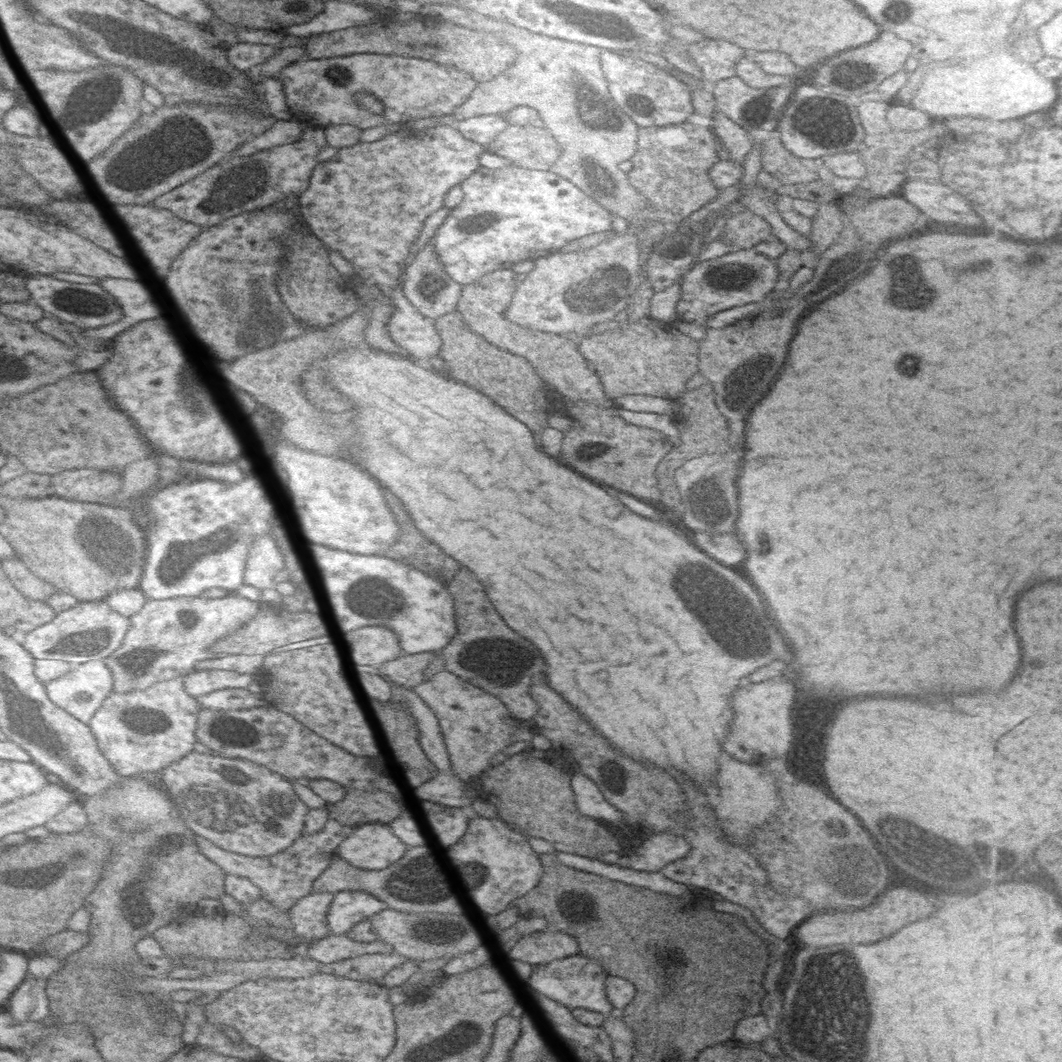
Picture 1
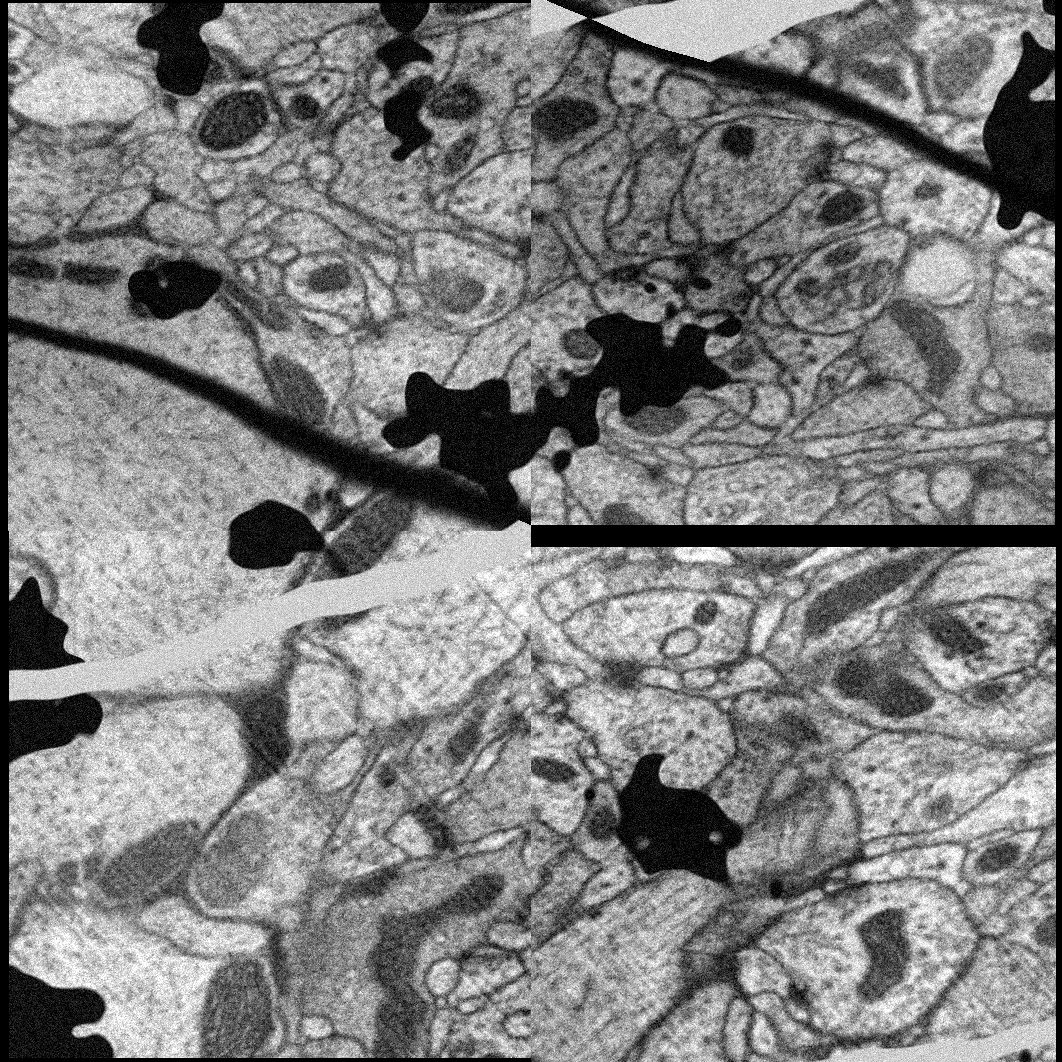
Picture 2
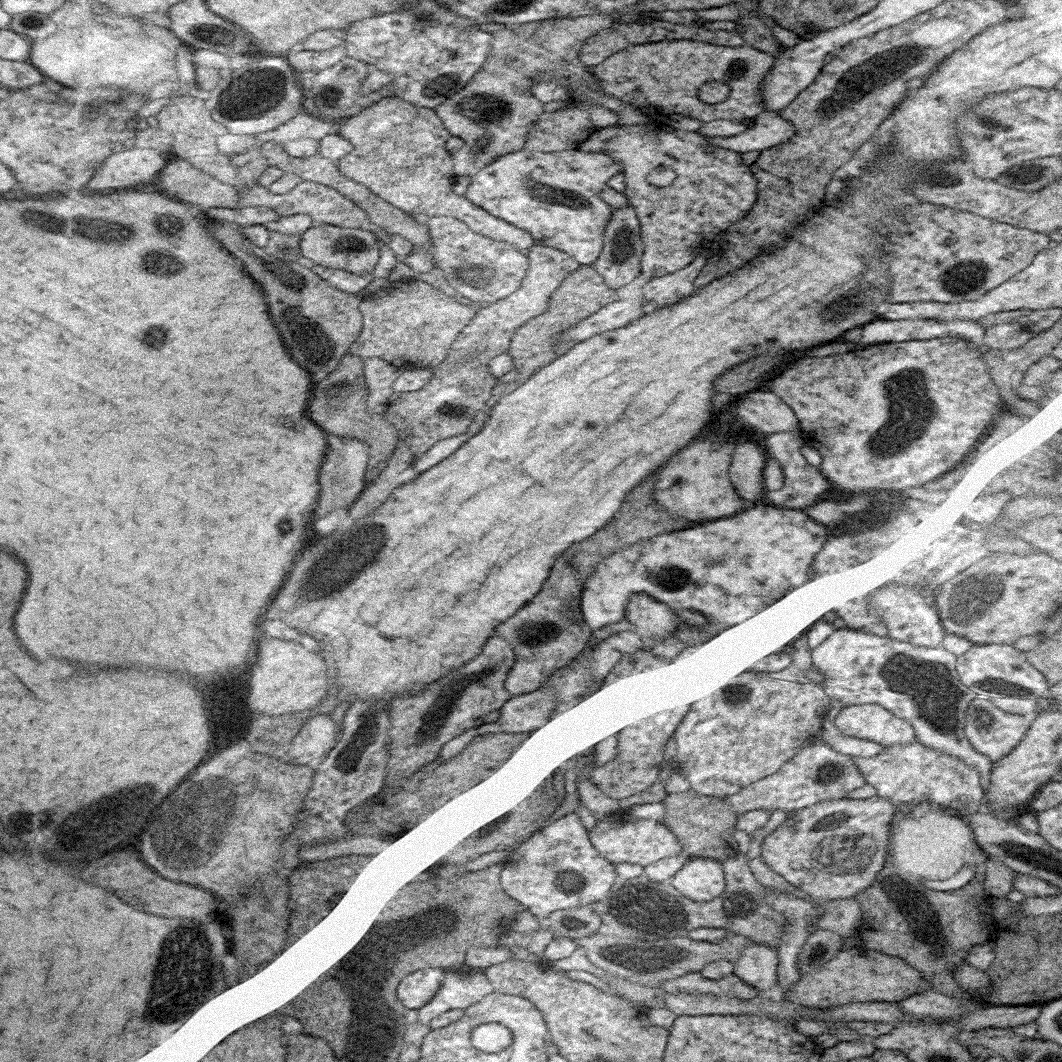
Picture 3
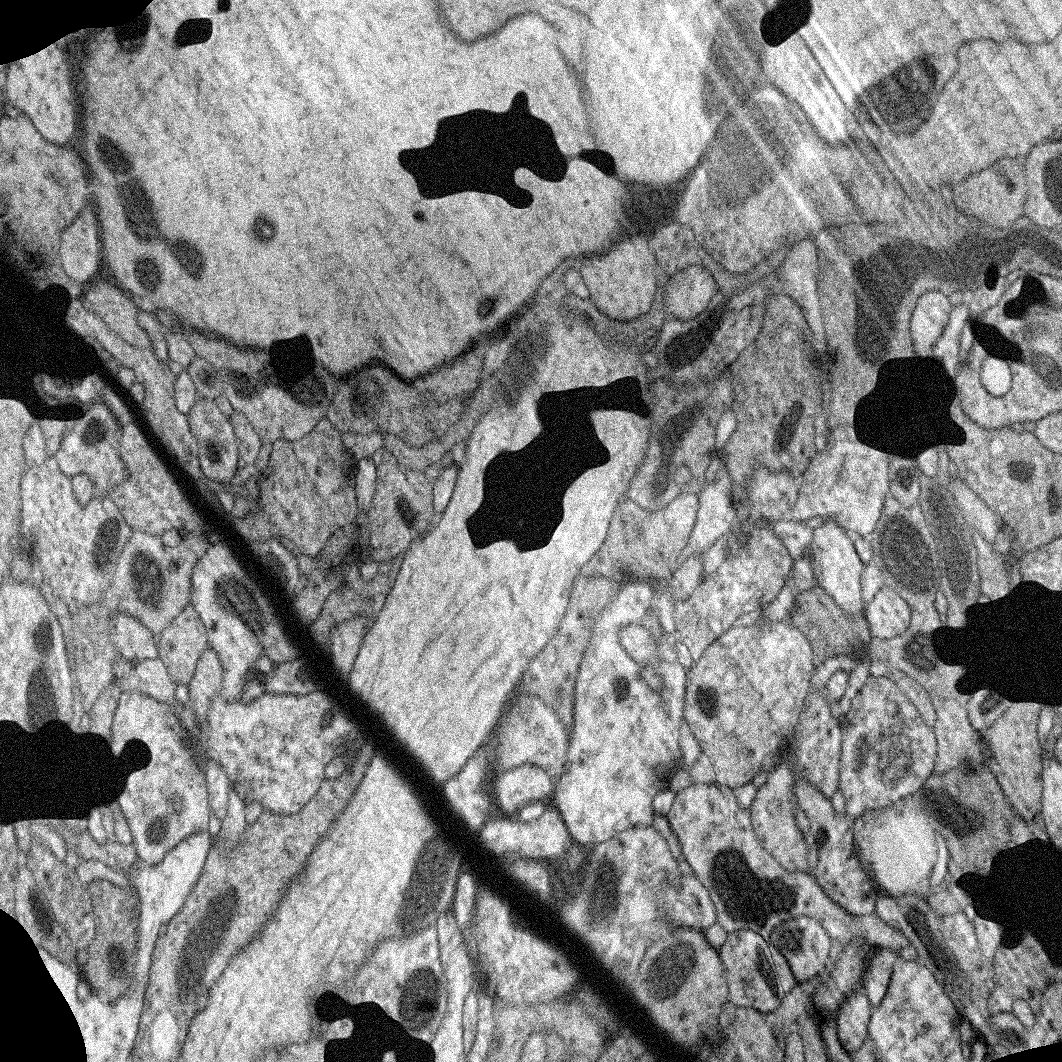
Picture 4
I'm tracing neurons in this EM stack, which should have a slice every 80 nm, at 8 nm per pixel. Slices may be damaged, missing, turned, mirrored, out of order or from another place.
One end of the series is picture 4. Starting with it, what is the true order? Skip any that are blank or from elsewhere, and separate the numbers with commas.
4, 3, 2, 1

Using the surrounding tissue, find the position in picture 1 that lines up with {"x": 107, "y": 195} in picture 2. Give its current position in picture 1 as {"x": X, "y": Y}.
{"x": 950, "y": 192}

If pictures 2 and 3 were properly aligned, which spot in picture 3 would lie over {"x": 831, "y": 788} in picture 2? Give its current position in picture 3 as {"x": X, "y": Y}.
{"x": 851, "y": 248}

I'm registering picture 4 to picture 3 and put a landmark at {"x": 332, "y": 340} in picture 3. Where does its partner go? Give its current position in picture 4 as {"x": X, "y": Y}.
{"x": 307, "y": 402}

